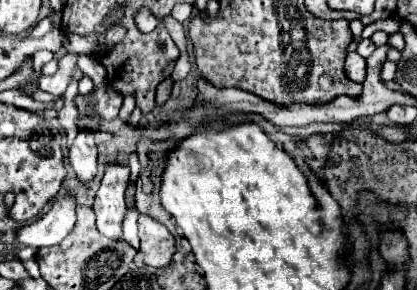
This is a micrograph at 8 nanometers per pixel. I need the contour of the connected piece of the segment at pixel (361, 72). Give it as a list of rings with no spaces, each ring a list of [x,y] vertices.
[[[357,52],[347,54],[347,60],[345,60],[345,74],[347,74],[351,80],[363,84],[363,76],[367,74],[367,70],[365,70],[365,58],[361,58]]]

